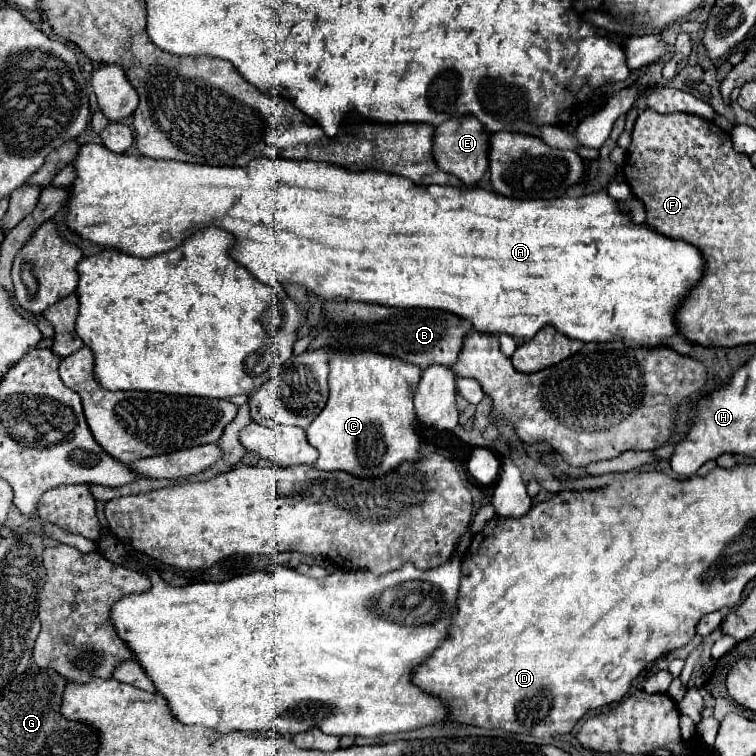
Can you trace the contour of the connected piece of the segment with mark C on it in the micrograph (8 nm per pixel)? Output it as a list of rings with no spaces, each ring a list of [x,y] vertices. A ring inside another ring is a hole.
[[[328,350],[326,354],[330,366],[328,404],[306,430],[308,442],[320,452],[314,468],[330,472],[344,470],[368,478],[384,474],[404,460],[420,458],[422,436],[418,432],[412,396],[422,370],[418,366],[406,366],[406,362],[398,362],[396,358],[382,358],[382,354],[338,354],[338,350]]]

